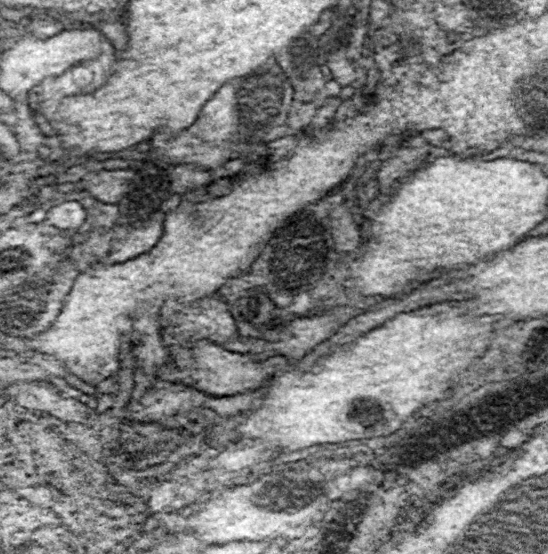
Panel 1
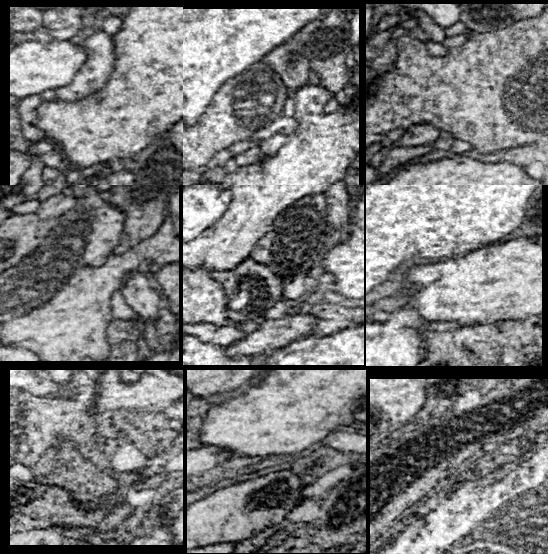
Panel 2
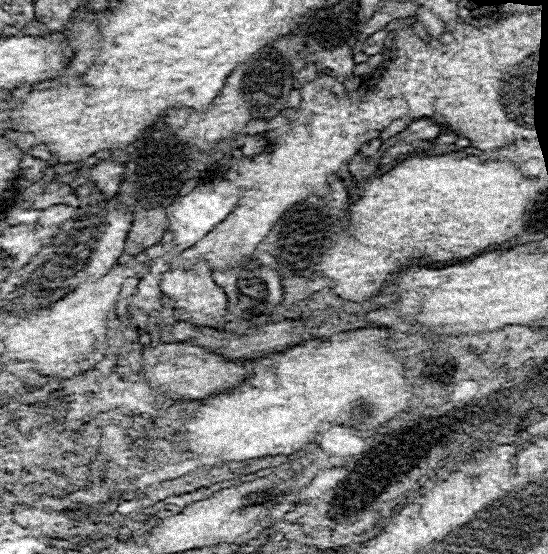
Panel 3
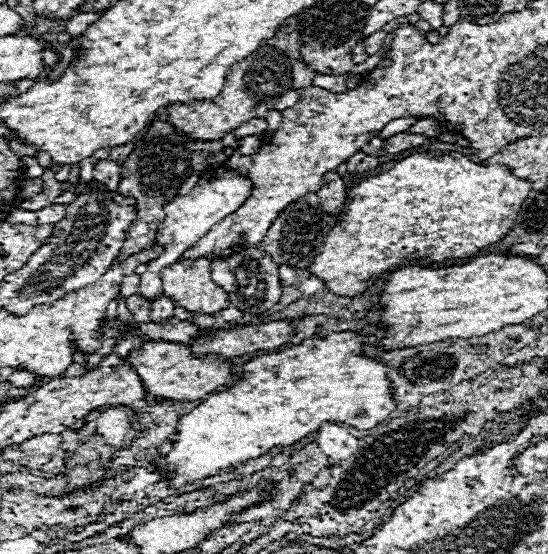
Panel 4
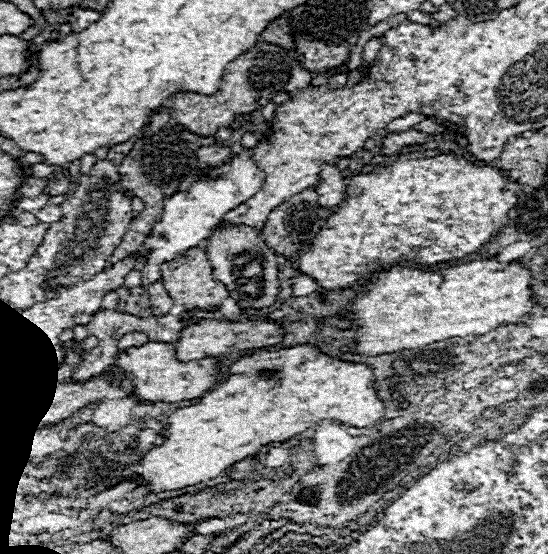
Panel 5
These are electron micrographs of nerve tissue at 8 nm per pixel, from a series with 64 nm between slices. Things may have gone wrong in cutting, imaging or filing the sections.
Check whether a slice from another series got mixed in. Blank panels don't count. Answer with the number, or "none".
none

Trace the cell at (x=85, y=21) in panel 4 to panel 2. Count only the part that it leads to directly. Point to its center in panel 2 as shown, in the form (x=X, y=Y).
(x=98, y=45)

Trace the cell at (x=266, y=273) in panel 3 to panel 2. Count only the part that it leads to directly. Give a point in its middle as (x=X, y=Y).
(x=267, y=290)

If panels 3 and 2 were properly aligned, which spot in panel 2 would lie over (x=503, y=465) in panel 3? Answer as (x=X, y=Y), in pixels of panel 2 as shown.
(x=507, y=475)

